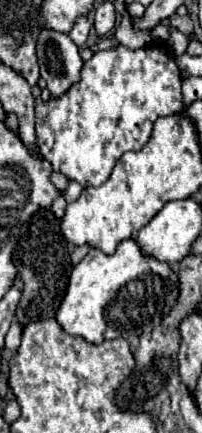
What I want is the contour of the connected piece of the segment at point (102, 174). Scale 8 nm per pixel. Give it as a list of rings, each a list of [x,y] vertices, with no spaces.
[[[150,44],[136,52],[124,46],[118,46],[114,50],[98,50],[84,64],[82,80],[80,84],[76,84],[76,88],[72,88],[72,92],[68,92],[68,96],[60,96],[60,100],[50,98],[48,102],[42,102],[40,98],[36,100],[36,138],[40,152],[52,164],[54,172],[76,180],[84,188],[100,186],[110,178],[114,162],[124,152],[138,152],[144,148],[158,118],[172,116],[184,110],[180,86],[180,70],[164,44]]]

